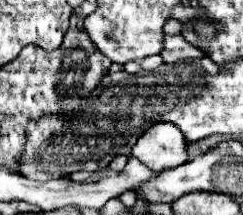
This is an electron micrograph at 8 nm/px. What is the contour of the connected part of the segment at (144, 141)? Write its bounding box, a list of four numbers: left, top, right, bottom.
[132,124,188,170]

